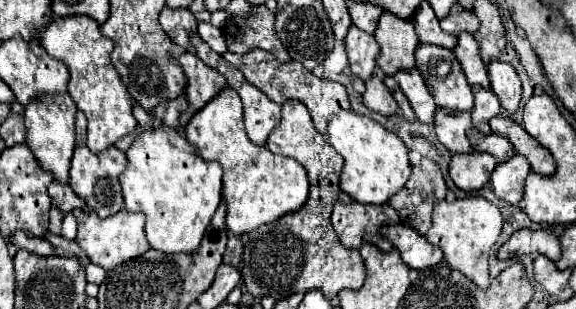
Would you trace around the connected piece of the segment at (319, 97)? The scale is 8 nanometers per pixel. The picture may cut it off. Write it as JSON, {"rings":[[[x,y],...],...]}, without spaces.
{"rings":[[[251,49],[245,55],[235,55],[235,53],[227,53],[225,59],[237,67],[245,79],[249,83],[253,83],[255,87],[259,87],[265,95],[269,95],[269,99],[273,99],[275,103],[283,103],[287,99],[297,99],[303,101],[305,107],[309,109],[315,129],[319,133],[327,131],[327,121],[331,115],[335,115],[341,109],[349,109],[349,97],[347,91],[341,83],[337,81],[327,81],[321,77],[315,77],[311,71],[307,71],[299,61],[289,61],[289,63],[281,63],[277,61],[271,53],[263,51],[263,49]]]}

